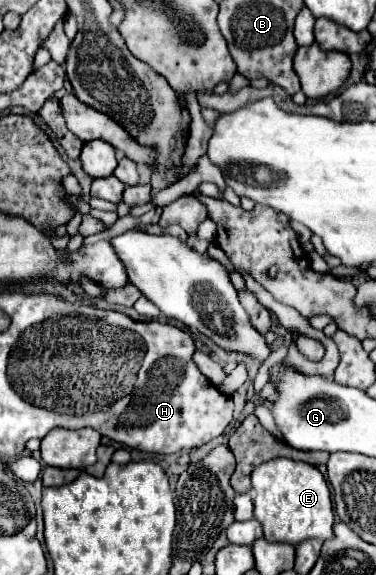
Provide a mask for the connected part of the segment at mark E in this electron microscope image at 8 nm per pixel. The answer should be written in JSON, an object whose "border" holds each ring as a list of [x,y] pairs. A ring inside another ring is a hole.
{"border":[[[272,459],[252,471],[254,489],[254,517],[264,529],[266,541],[284,541],[298,545],[306,539],[332,539],[334,505],[330,497],[330,487],[324,475],[310,463],[292,459]]]}

